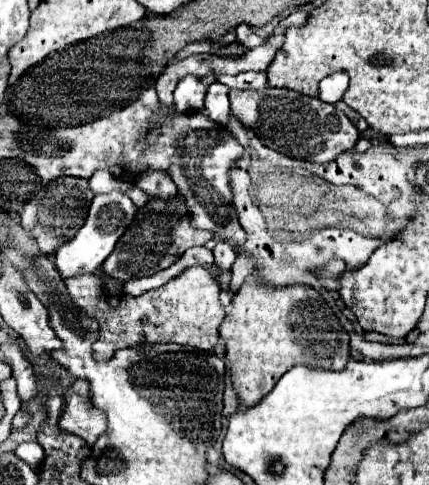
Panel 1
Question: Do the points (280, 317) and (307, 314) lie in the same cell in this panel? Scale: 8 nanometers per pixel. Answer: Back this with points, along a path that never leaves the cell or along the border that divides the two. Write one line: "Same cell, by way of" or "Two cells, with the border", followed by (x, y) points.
Same cell, by way of (293, 316)

